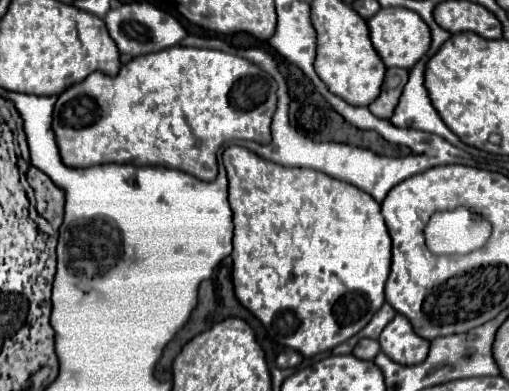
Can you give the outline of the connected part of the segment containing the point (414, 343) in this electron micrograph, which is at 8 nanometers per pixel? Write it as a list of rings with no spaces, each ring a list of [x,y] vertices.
[[[396,315],[390,325],[386,325],[380,333],[380,339],[378,339],[382,351],[402,363],[402,365],[418,365],[422,363],[422,359],[426,359],[428,355],[428,341],[418,337],[410,323],[406,321],[406,317],[402,315]]]

